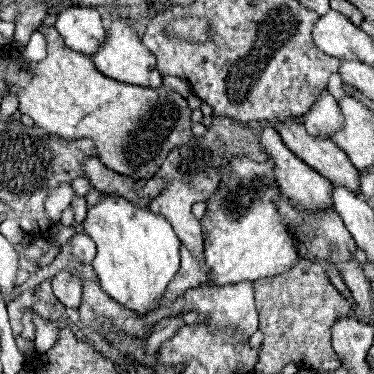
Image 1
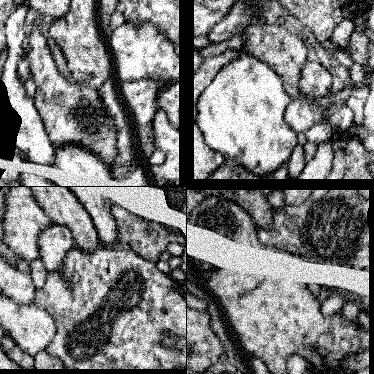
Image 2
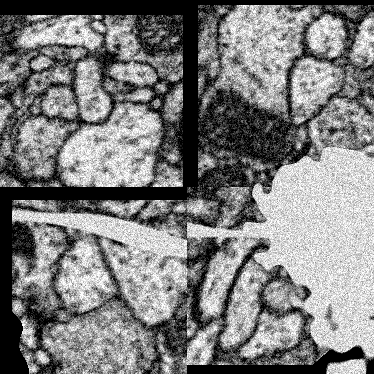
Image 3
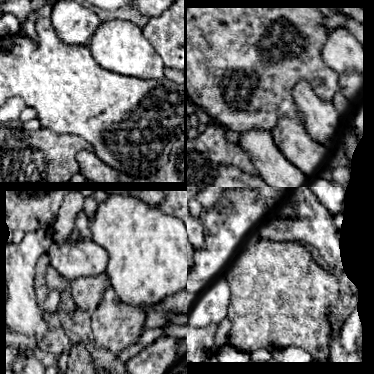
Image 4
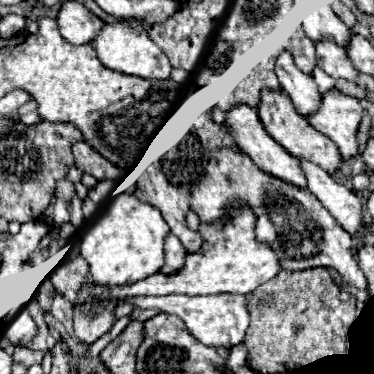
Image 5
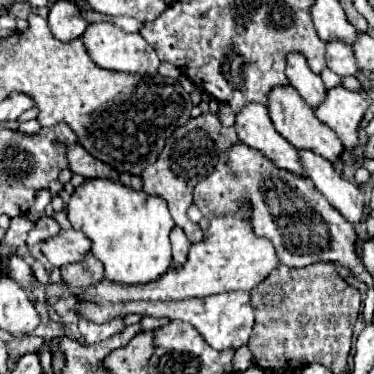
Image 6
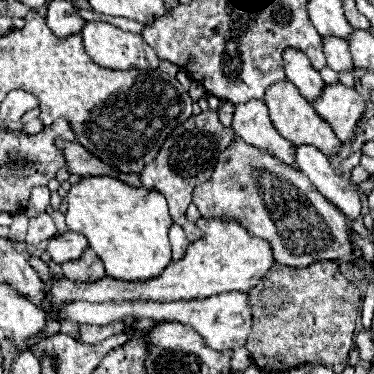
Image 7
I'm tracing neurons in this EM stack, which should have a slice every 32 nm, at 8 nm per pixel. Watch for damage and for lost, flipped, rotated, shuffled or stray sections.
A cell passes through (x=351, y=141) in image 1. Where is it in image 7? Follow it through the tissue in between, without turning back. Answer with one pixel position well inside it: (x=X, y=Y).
(x=341, y=106)

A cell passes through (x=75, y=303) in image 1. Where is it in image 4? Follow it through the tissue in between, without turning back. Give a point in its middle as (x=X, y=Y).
(x=87, y=292)

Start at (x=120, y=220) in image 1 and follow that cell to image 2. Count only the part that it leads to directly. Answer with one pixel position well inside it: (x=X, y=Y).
(x=242, y=109)

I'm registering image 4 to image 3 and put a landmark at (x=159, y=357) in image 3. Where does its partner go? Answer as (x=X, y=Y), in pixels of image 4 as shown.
(x=294, y=239)

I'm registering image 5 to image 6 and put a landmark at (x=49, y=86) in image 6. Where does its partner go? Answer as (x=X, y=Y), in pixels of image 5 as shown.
(x=54, y=83)

